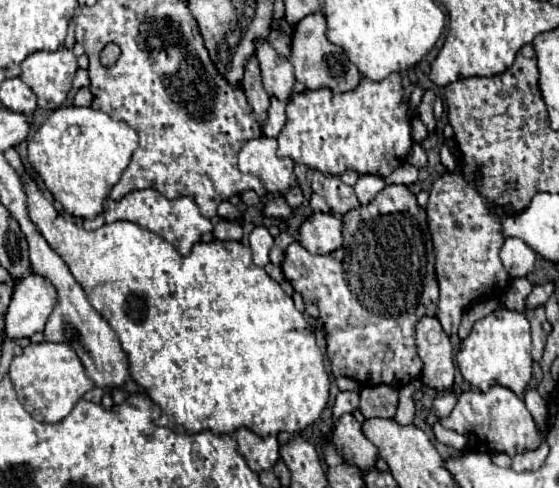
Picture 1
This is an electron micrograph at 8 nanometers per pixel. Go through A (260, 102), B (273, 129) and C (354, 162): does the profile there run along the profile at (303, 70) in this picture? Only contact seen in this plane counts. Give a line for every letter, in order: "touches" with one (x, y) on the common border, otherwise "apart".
A: apart
B: apart
C: touches (335, 92)

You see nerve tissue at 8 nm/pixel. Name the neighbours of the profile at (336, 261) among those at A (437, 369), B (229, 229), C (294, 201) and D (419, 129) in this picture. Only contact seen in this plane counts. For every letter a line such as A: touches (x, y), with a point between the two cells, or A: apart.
A: touches (416, 345)
B: apart
C: apart
D: apart

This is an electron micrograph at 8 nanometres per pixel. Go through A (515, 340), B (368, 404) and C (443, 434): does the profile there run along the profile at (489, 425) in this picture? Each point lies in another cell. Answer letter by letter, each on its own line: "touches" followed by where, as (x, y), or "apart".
A: touches (497, 384)
B: apart
C: touches (456, 432)

